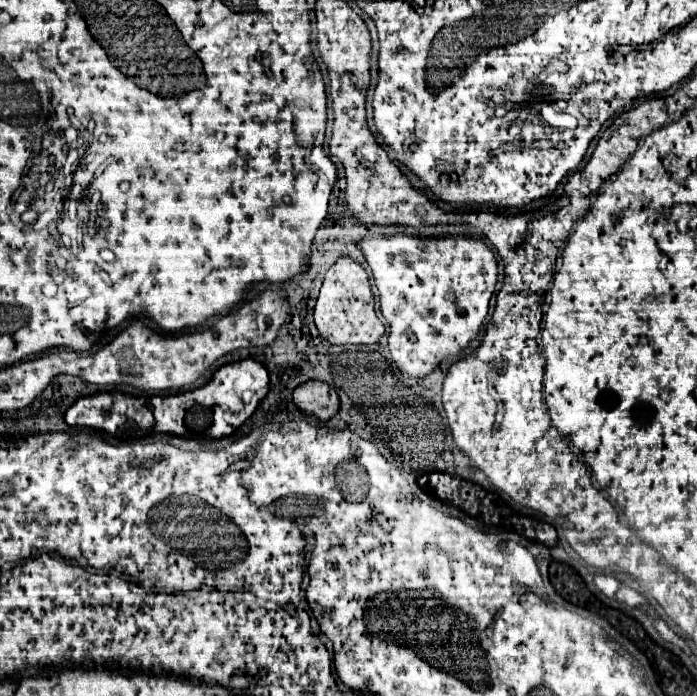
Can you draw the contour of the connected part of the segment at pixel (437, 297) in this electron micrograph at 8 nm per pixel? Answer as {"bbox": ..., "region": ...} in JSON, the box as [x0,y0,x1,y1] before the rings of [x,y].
{"bbox":[360,232,498,378],"region":[[[368,232],[360,238],[360,250],[372,268],[380,294],[380,312],[390,326],[388,348],[400,372],[422,378],[442,358],[456,356],[478,336],[498,278],[496,256],[482,240]]]}

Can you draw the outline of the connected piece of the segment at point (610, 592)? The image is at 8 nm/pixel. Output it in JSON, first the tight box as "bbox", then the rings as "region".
{"bbox":[594,574,622,596],"region":[[[596,574],[594,582],[600,588],[600,592],[604,592],[606,596],[618,596],[622,590],[622,584],[610,574]]]}

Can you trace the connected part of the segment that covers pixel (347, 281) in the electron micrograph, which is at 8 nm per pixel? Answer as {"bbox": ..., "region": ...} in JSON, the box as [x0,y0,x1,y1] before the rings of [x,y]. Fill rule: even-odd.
{"bbox":[314,256,386,344],"region":[[[344,256],[328,270],[314,308],[314,322],[320,334],[332,344],[374,344],[384,334],[386,328],[376,316],[368,274],[352,258]]]}

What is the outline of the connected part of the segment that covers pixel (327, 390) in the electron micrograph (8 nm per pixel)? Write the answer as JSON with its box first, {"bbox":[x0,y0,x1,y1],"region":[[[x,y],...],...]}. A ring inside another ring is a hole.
{"bbox":[294,380,338,420],"region":[[[308,380],[294,390],[294,404],[320,420],[330,420],[338,412],[338,394],[332,386],[318,380]]]}

